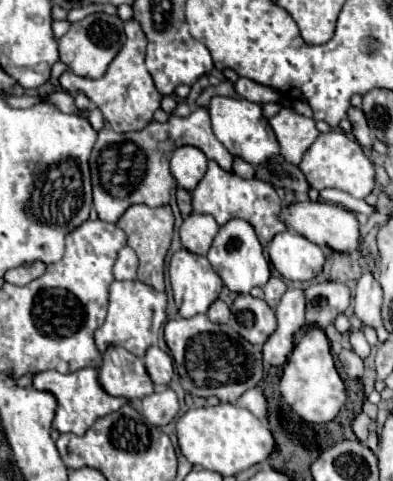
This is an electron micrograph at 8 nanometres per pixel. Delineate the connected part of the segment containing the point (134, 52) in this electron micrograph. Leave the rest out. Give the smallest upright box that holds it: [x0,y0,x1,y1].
[60,19,162,131]

